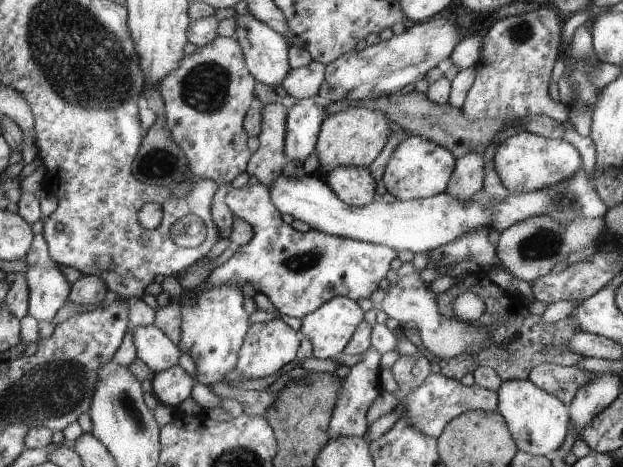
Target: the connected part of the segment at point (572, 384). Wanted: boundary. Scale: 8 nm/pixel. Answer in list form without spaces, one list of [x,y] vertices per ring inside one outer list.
[[[541,363],[530,374],[530,379],[539,388],[554,394],[566,405],[574,401],[576,394],[583,386],[597,378],[596,373],[583,370],[577,365],[566,367],[555,363]]]

